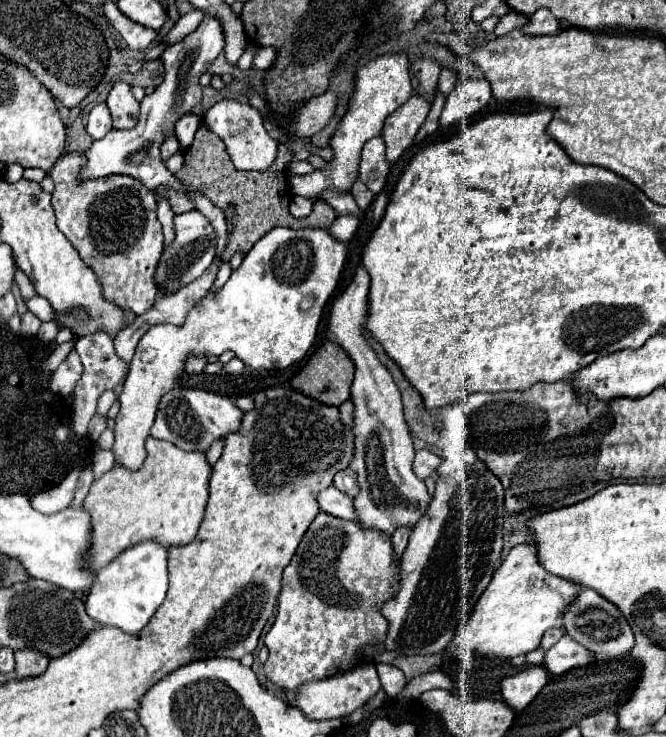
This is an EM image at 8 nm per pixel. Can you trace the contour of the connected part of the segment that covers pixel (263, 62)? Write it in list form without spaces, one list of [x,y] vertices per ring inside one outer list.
[[[255,47],[251,69],[265,71],[273,61],[275,61],[275,49],[273,47]]]

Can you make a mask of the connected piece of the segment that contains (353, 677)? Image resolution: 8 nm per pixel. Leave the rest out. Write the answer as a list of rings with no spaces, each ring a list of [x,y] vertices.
[[[363,663],[363,665],[351,667],[349,671],[335,673],[327,679],[303,683],[303,687],[299,687],[299,691],[295,695],[295,703],[303,711],[303,715],[307,715],[307,719],[327,721],[327,719],[337,719],[337,717],[351,715],[357,707],[365,705],[379,689],[381,689],[381,683],[379,683],[375,665],[373,663]]]

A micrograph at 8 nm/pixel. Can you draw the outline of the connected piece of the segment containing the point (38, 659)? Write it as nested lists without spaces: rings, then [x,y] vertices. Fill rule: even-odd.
[[[35,649],[15,651],[15,671],[19,677],[37,677],[45,673],[49,657]]]

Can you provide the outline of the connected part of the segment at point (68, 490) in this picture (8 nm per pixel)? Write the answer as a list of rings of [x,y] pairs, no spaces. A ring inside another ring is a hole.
[[[73,469],[55,489],[49,489],[45,493],[39,493],[35,497],[31,497],[31,507],[39,513],[57,513],[61,509],[65,509],[71,499],[73,499],[73,491],[75,491],[75,485],[77,485],[77,477],[80,475],[80,469]]]

